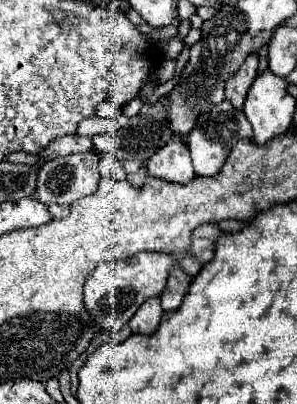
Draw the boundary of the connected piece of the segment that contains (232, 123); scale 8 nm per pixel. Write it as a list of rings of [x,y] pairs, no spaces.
[[[229,100],[217,104],[211,112],[197,118],[195,128],[185,136],[185,144],[193,158],[193,168],[197,176],[215,176],[221,172],[229,152],[239,140],[251,140],[251,124],[247,122],[243,110],[235,110]]]

